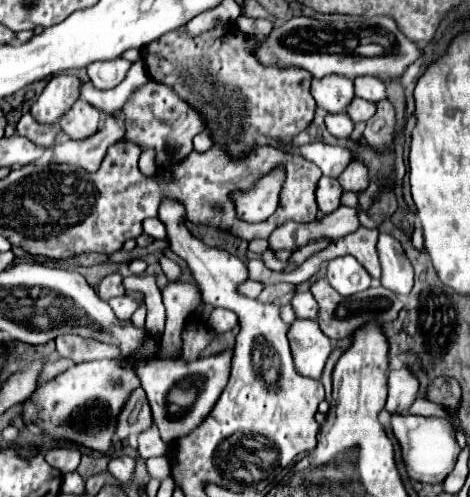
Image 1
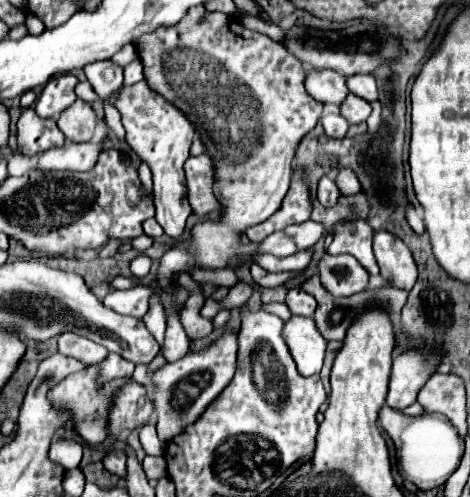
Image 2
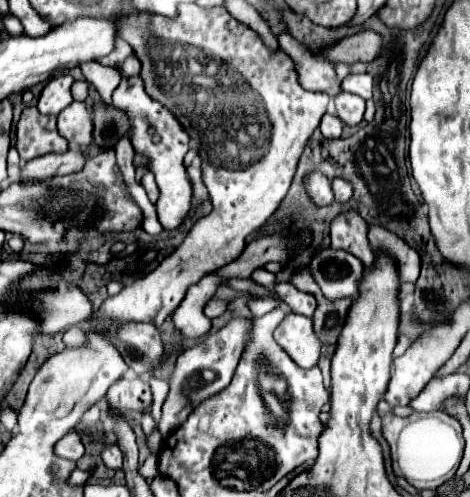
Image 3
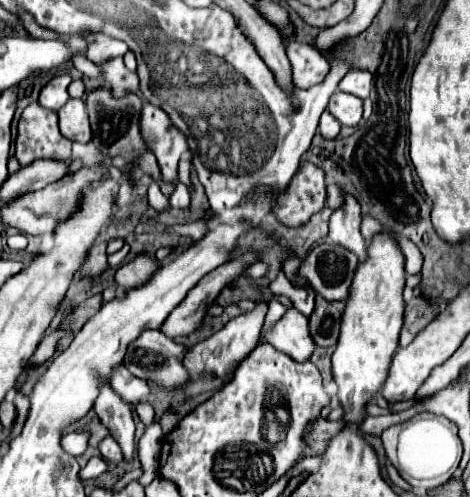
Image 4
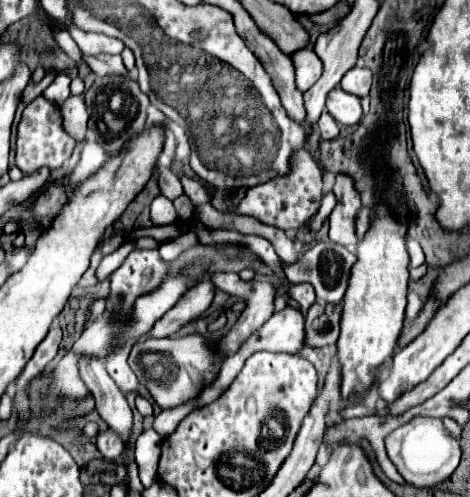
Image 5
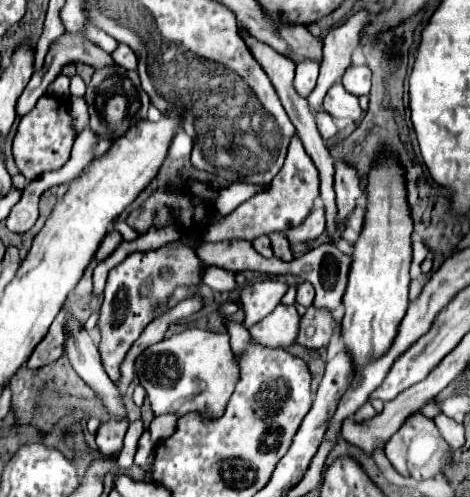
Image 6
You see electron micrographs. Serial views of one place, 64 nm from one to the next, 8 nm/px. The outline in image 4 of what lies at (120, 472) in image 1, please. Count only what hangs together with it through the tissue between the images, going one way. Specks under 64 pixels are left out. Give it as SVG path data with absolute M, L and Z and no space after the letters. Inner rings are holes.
M106 436L106 438L98 444L98 450L100 450L102 458L106 458L108 462L118 464L118 462L122 460L122 450L120 450L120 446L116 444L116 440L114 440L112 436Z

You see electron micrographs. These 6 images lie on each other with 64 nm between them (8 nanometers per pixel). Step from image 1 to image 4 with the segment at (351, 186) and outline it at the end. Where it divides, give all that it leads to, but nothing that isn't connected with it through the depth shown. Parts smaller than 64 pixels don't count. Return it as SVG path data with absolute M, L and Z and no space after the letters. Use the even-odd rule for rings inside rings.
M332 184L332 186L328 186L326 208L330 208L330 210L336 210L336 208L340 206L340 202L342 202L342 190L340 190L340 186L338 186L338 184Z

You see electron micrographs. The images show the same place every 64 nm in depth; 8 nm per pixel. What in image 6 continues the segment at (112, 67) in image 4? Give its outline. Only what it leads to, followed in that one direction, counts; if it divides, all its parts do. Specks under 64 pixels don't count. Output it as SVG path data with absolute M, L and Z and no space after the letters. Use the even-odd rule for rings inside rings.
M64 32L60 38L56 38L56 40L50 44L50 50L48 50L48 54L46 54L44 66L32 74L28 86L24 88L22 96L18 98L18 104L16 104L16 116L20 116L20 118L26 116L26 114L36 106L38 98L46 94L48 84L52 84L52 80L60 74L60 70L62 70L66 64L70 64L70 62L86 62L86 64L90 64L90 66L94 66L94 68L104 68L104 66L114 64L112 56L110 56L108 52L104 52L102 48L98 48L96 44L92 44L92 42L90 42L82 32L78 32L78 34Z

